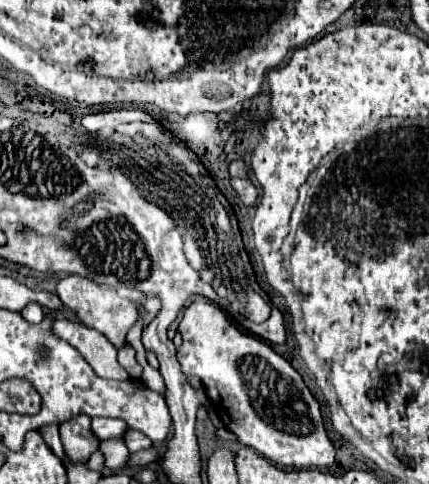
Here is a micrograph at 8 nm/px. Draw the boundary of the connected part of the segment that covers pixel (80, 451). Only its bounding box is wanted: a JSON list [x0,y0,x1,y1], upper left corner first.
[59,416,99,462]

